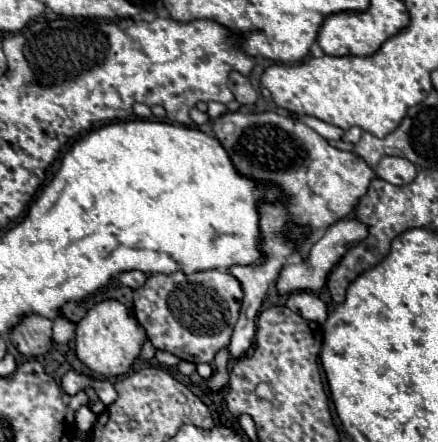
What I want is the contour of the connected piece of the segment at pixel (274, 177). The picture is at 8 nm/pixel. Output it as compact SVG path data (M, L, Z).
M272 111L266 113L224 113L214 121L216 139L228 149L232 163L236 169L252 179L270 181L280 185L286 195L292 197L290 203L276 205L260 205L260 231L264 237L264 253L266 261L260 265L248 267L232 267L230 273L242 283L244 301L240 319L234 327L234 335L230 339L228 351L230 359L238 359L244 355L256 335L256 317L260 313L260 305L270 285L276 283L276 277L286 261L294 253L294 243L290 239L282 239L288 233L286 223L292 221L296 225L308 225L312 233L318 229L326 229L332 223L348 217L358 199L368 191L370 181L376 177L376 171L356 153L342 151L330 145L324 137L320 137L306 123L284 117Z

